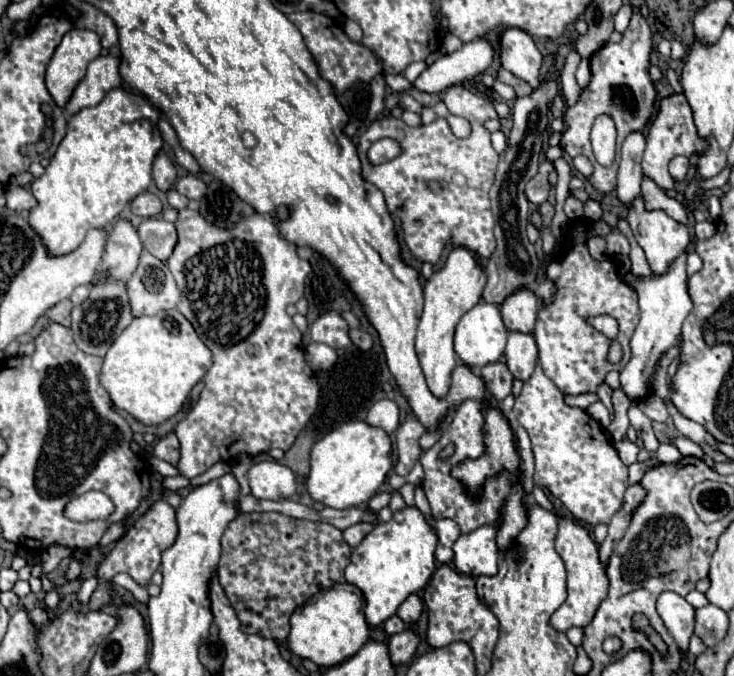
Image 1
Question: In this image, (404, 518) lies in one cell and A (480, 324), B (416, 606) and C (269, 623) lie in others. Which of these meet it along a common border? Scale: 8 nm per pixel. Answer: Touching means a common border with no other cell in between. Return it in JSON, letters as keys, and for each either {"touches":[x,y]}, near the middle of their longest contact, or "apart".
{"A":"apart","B":{"touches":[405,599]},"C":{"touches":[349,560]}}

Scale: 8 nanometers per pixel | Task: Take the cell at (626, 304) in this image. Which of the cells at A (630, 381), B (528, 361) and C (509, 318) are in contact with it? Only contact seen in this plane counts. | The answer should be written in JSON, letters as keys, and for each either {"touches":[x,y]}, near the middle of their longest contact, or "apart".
{"A":{"touches":[633,329]},"B":{"touches":[537,348]},"C":{"touches":[535,321]}}

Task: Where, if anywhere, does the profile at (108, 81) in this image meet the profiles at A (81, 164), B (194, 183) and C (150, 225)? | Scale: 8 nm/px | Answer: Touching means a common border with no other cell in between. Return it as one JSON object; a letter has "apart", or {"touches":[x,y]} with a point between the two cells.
{"A":{"touches":[97,103]},"B":"apart","C":"apart"}

